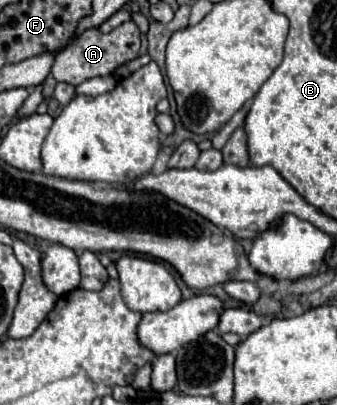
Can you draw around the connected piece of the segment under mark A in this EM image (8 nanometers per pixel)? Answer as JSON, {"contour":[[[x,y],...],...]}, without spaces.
{"contour":[[[132,19],[122,23],[120,27],[112,29],[108,35],[104,35],[96,27],[92,27],[84,33],[80,33],[76,37],[76,41],[68,43],[56,55],[54,65],[52,65],[52,75],[54,75],[56,81],[64,81],[64,83],[70,83],[70,85],[76,87],[86,79],[92,79],[92,77],[98,77],[98,75],[110,75],[122,63],[136,59],[138,51],[140,51],[140,29]]]}

